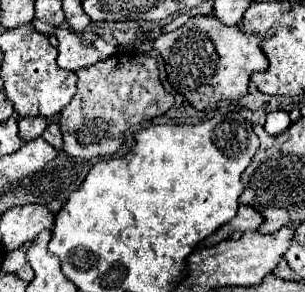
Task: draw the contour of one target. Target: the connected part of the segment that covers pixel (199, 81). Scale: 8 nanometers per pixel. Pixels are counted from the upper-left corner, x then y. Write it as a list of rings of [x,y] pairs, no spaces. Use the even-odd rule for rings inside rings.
[[[192,16],[184,26],[162,34],[150,46],[158,50],[166,62],[168,82],[180,92],[196,110],[228,98],[242,98],[248,94],[248,82],[254,72],[266,72],[268,60],[260,50],[258,36],[242,34],[238,26],[224,26],[214,16]]]

